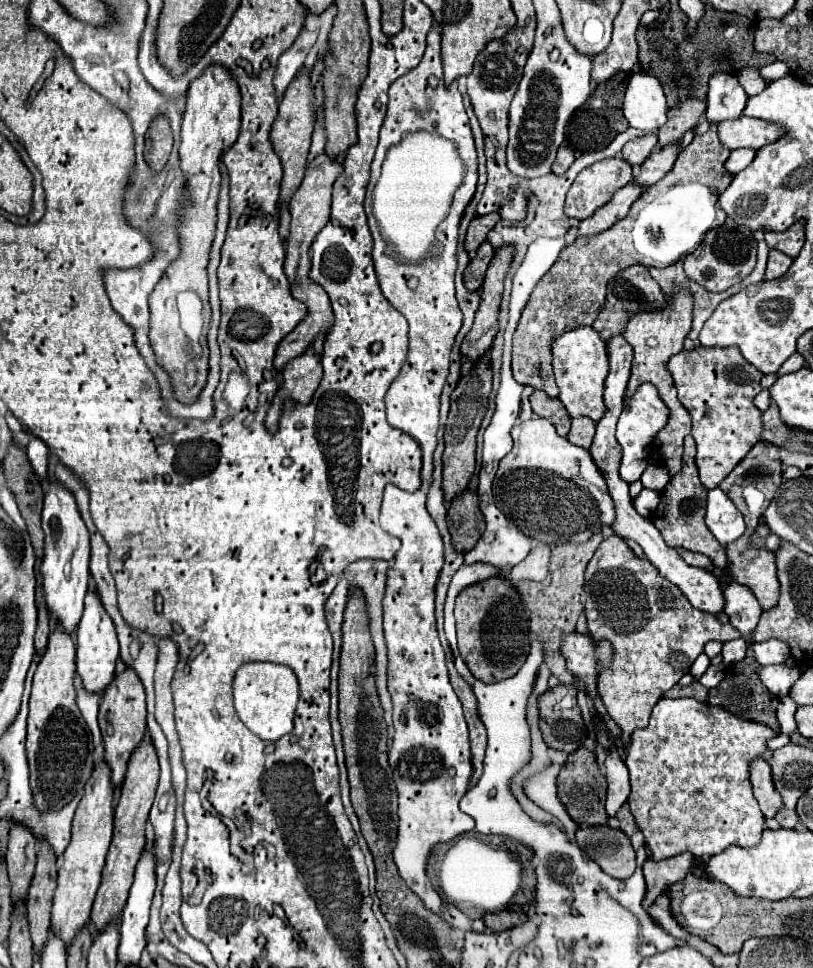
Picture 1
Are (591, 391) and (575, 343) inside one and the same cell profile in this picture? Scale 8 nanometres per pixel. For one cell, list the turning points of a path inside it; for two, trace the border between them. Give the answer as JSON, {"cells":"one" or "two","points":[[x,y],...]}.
{"cells":"one","points":[[587,367]]}

